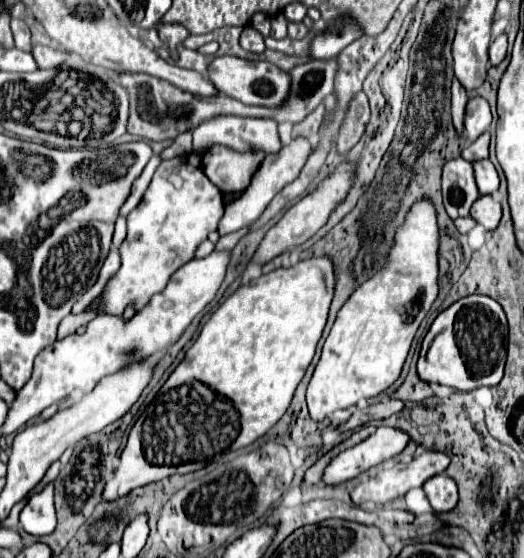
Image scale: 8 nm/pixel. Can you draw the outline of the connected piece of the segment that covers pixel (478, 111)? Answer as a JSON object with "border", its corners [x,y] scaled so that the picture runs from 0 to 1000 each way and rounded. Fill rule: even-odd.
{"border":[[[905,174],[889,188],[889,206],[885,206],[885,242],[893,253],[905,253],[916,238],[931,231],[939,220],[939,203],[931,192],[931,181],[920,174]]]}

